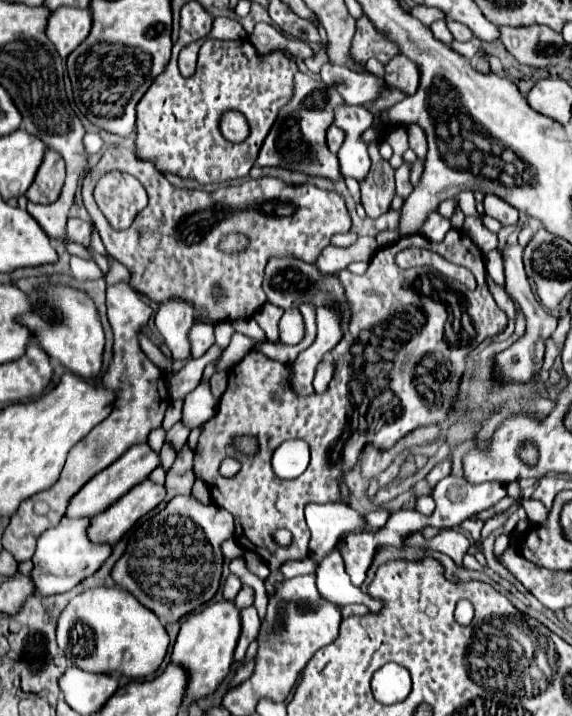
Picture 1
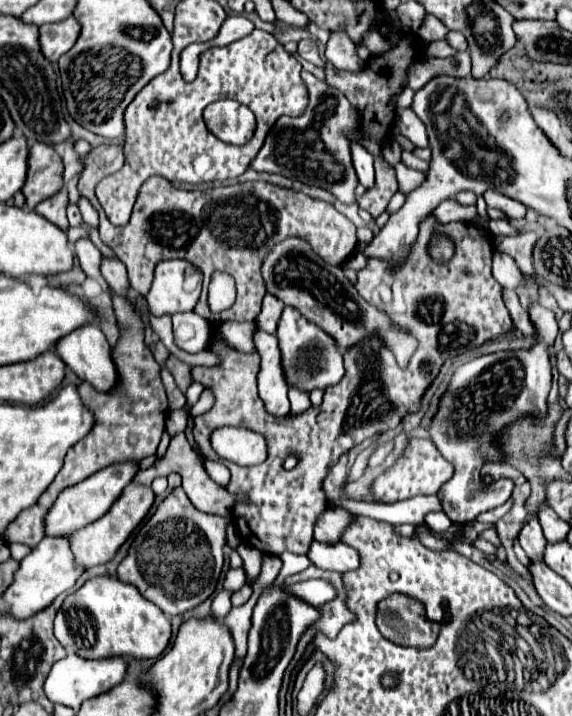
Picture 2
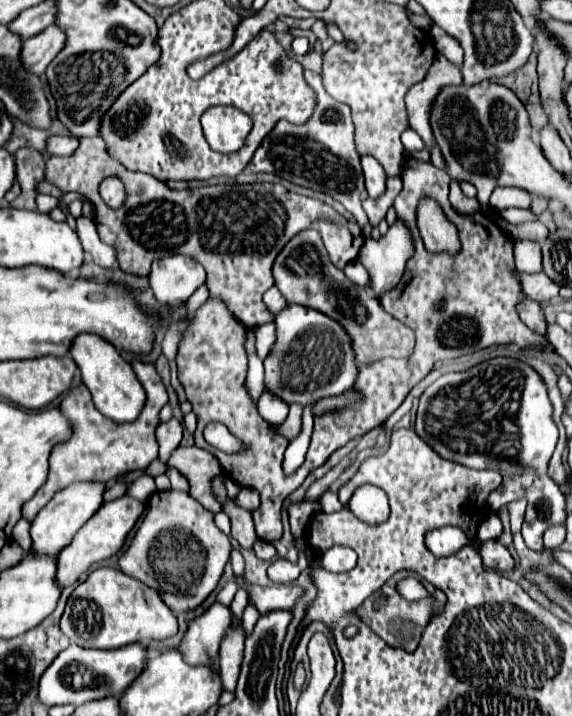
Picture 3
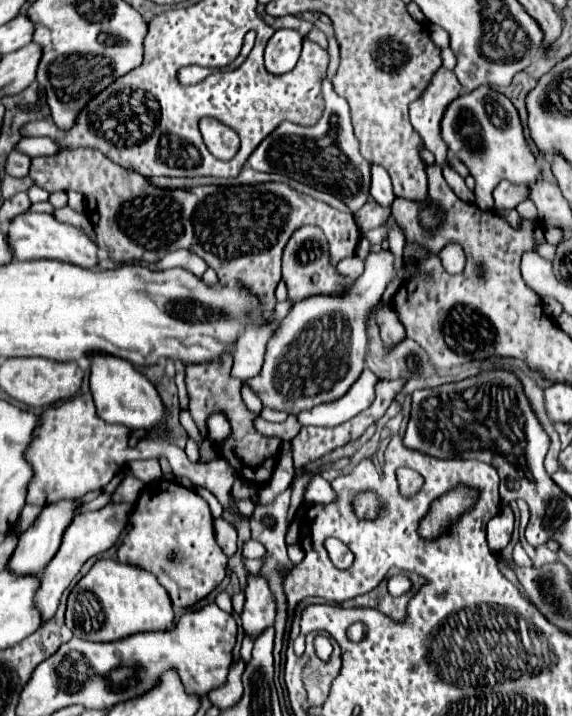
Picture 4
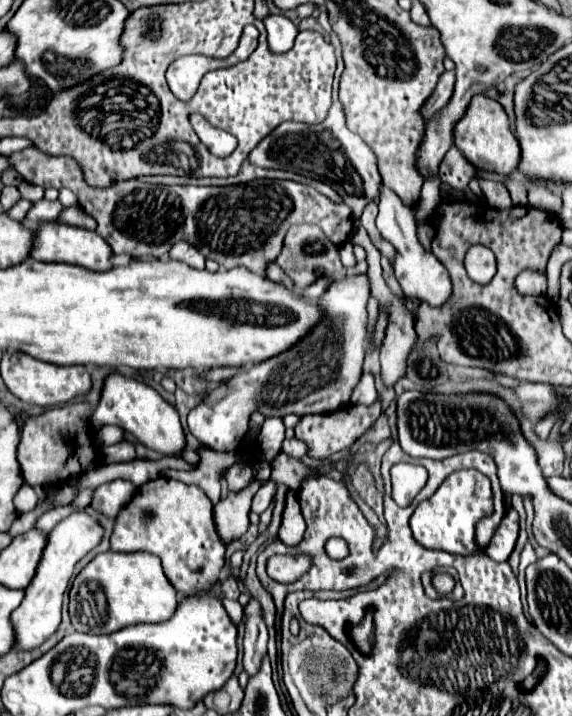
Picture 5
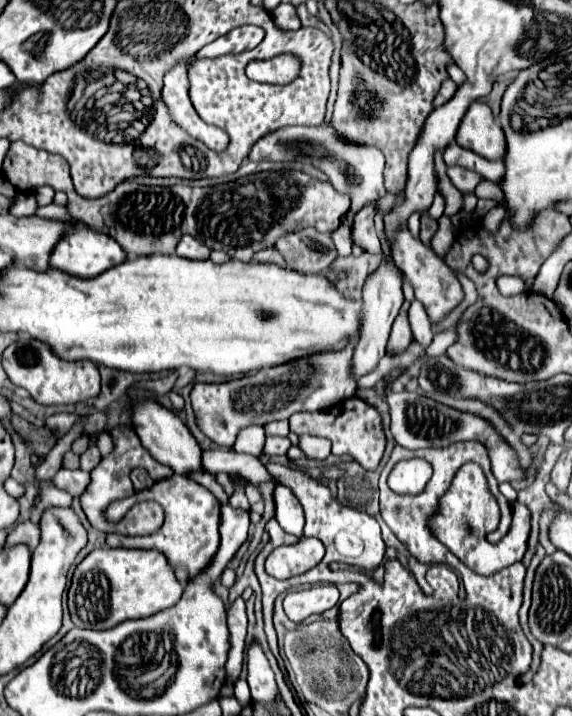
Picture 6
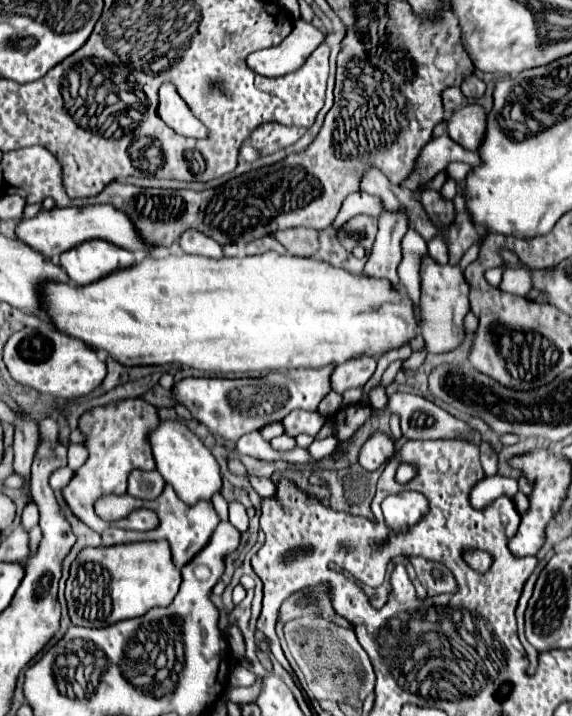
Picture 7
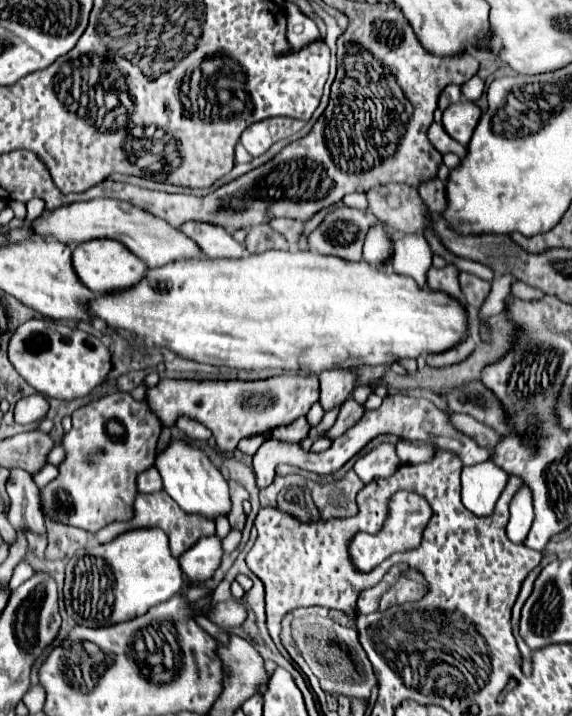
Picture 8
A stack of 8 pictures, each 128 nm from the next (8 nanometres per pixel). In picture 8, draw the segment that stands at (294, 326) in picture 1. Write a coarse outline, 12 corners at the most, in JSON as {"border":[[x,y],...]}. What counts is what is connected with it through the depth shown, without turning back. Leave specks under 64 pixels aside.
{"border":[[318,376],[160,380],[146,404],[204,424],[216,450],[306,416]]}

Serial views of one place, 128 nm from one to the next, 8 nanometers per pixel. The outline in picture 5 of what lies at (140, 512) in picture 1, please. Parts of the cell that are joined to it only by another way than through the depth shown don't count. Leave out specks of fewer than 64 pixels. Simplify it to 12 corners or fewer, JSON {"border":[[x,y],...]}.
{"border":[[72,512],[48,534],[36,576],[12,612],[14,648],[38,648],[60,624],[62,594],[102,540]]}

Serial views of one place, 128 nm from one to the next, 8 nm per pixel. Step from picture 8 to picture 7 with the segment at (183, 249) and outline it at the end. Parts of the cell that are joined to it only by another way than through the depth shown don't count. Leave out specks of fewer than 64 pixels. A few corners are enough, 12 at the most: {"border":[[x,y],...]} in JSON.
{"border":[[112,204],[42,210],[16,226],[58,262],[94,238],[152,256],[154,246]]}

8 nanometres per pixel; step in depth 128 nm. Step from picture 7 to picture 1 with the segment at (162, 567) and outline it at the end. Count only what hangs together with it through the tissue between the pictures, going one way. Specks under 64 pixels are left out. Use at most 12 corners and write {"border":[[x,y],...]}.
{"border":[[118,586],[74,596],[56,638],[70,664],[128,678],[168,650],[158,616]]}

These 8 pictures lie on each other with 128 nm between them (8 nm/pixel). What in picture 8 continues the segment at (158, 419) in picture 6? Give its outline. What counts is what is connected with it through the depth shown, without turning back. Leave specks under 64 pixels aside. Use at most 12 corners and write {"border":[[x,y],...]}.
{"border":[[172,440],[164,490],[188,514],[228,516],[228,484],[208,456]]}

